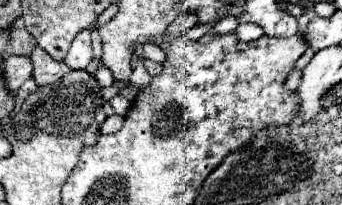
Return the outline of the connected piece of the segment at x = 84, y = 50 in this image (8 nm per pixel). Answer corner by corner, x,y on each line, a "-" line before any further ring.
82,30
72,40
72,46
68,50
68,56
64,62
72,70
84,70
92,62
92,44
90,44
90,30

